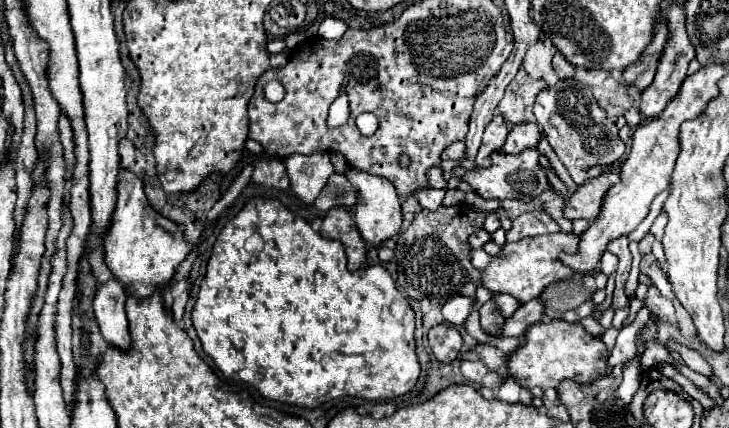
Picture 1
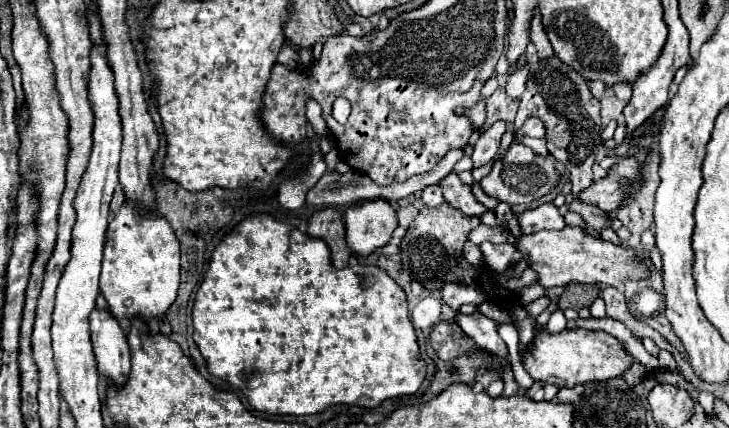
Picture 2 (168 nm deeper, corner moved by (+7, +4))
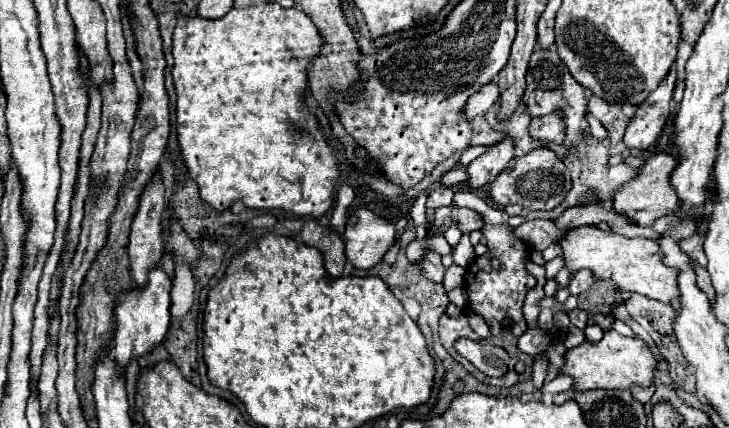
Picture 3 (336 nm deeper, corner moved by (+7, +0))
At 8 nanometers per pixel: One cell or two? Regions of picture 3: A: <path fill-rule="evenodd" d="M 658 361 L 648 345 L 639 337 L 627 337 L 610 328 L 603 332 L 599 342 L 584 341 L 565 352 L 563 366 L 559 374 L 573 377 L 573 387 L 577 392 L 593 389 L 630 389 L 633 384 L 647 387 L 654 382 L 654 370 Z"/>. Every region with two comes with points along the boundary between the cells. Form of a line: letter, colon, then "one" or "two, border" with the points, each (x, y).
A: one

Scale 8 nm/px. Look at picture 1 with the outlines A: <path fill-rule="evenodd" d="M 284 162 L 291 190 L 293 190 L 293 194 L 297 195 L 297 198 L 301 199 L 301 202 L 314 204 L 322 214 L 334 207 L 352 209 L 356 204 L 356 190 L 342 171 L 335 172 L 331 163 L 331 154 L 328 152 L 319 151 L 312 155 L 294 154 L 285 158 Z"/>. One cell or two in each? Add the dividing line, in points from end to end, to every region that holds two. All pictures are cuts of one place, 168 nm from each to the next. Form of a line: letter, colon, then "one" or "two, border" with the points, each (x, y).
A: two, border (335, 172), (326, 180), (313, 203)

